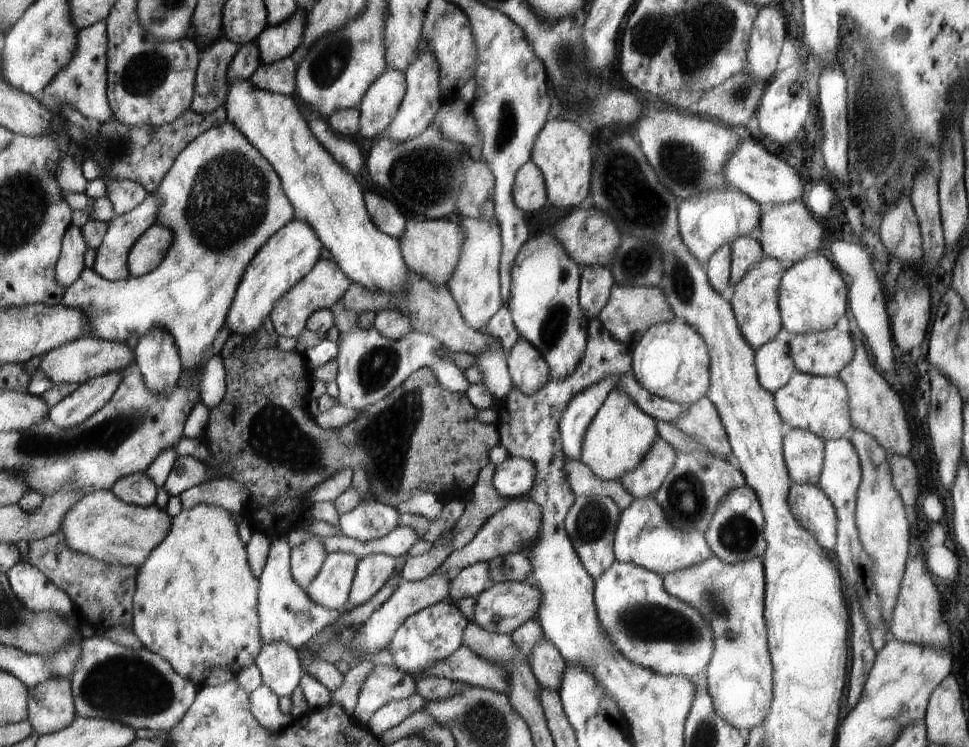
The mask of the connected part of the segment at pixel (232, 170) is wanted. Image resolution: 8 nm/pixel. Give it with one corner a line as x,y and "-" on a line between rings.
225,122
200,135
200,140
180,156
176,168
168,171
168,180
160,183
159,213
156,223
167,226
175,235
163,262
141,277
109,281
94,269
85,269
79,279
66,288
62,305
84,311
91,320
90,334
126,343
131,332
168,331
179,348
182,367
200,367
225,326
226,317
246,267
264,243
291,222
295,212
284,196
282,180
269,160
232,124

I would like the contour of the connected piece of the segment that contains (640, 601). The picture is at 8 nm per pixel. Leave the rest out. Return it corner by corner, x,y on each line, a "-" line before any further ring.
615,561
610,570
595,580
594,599
607,636
633,665
651,669
663,677
682,675
690,678
700,674
710,664
714,654
714,632
709,622
698,609
669,594
660,573
634,563

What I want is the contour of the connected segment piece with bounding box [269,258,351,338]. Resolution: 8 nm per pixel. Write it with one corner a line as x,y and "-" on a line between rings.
322,259
315,264
310,274
299,280
276,304
276,308
270,314
270,322
274,325
278,336
296,336
306,330
307,320
320,309
332,309
339,300
343,298
344,293
351,284
351,279
339,267
339,264
333,259

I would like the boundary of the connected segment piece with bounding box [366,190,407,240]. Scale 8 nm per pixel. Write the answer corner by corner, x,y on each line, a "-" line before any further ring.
368,191
366,206
372,220
379,225
382,232
399,240
405,231
406,216
400,214
400,210
388,199
381,197
374,191

